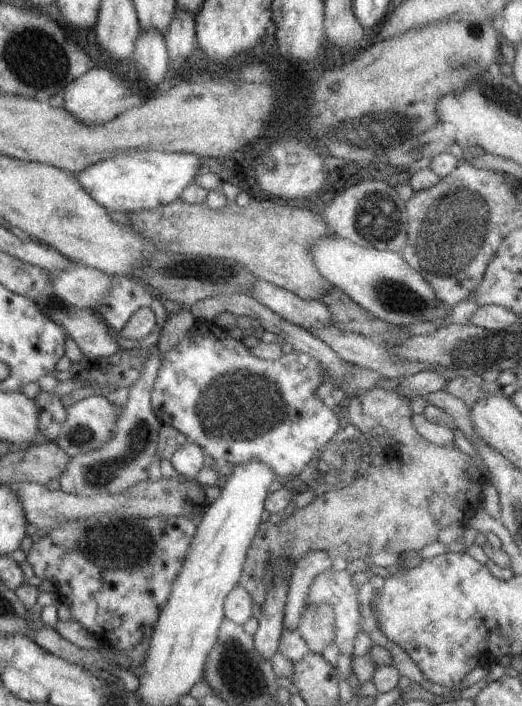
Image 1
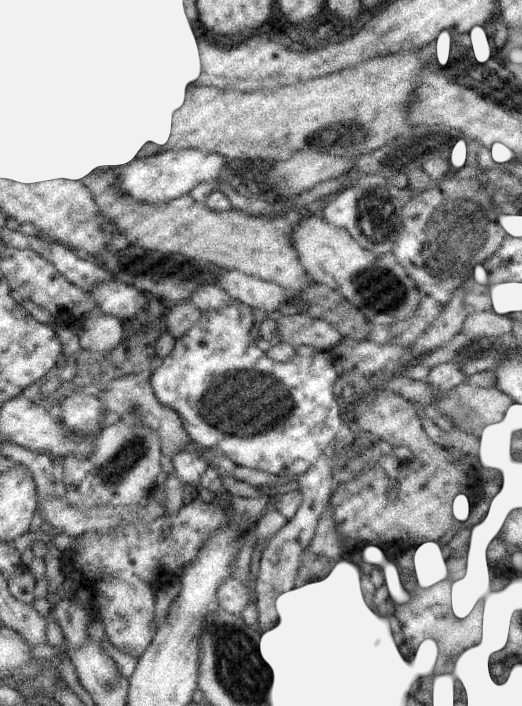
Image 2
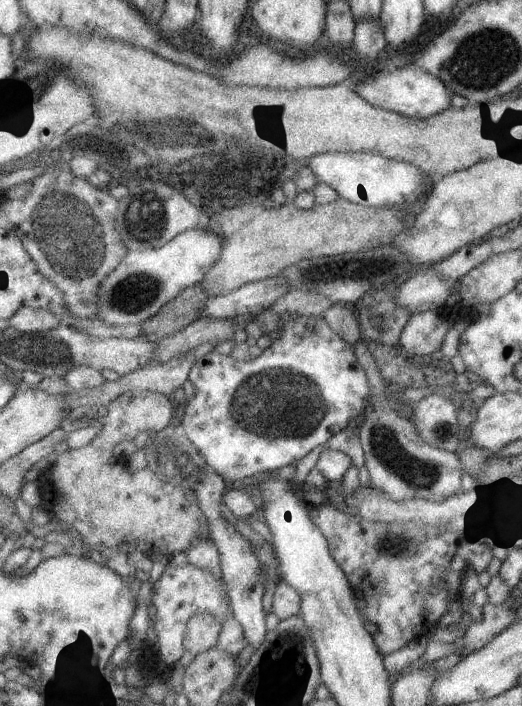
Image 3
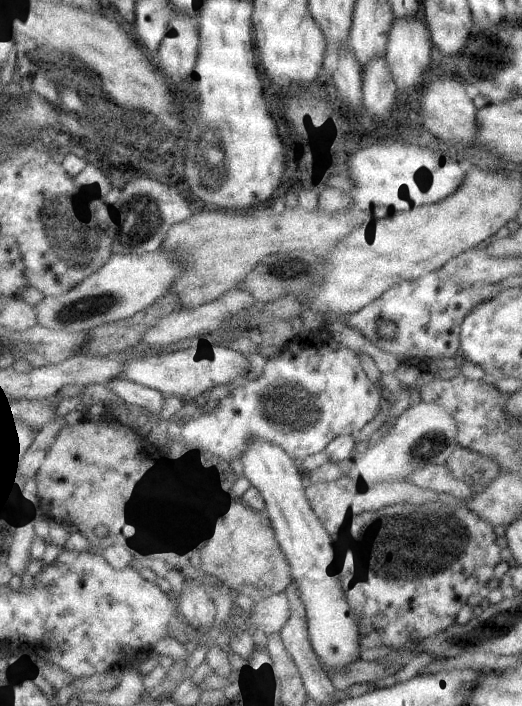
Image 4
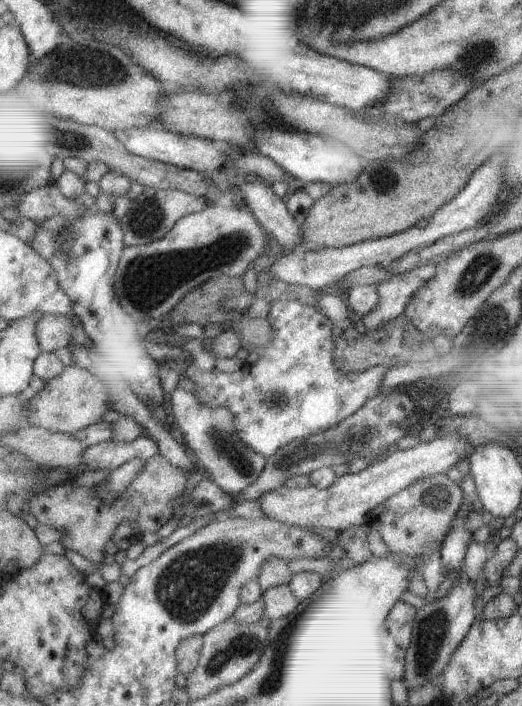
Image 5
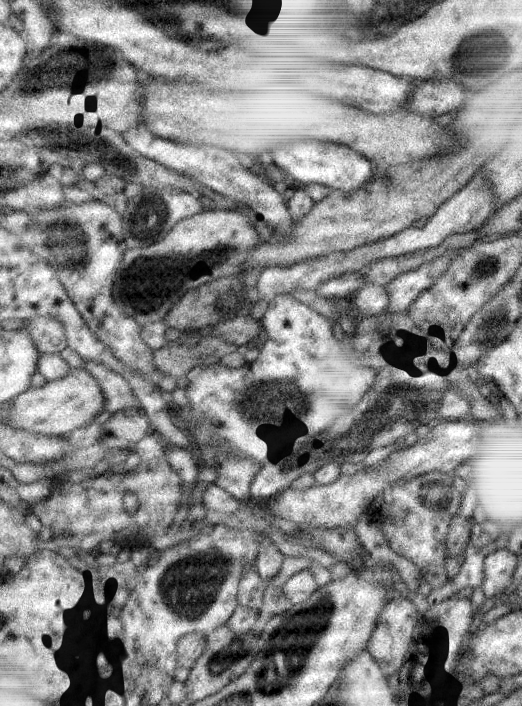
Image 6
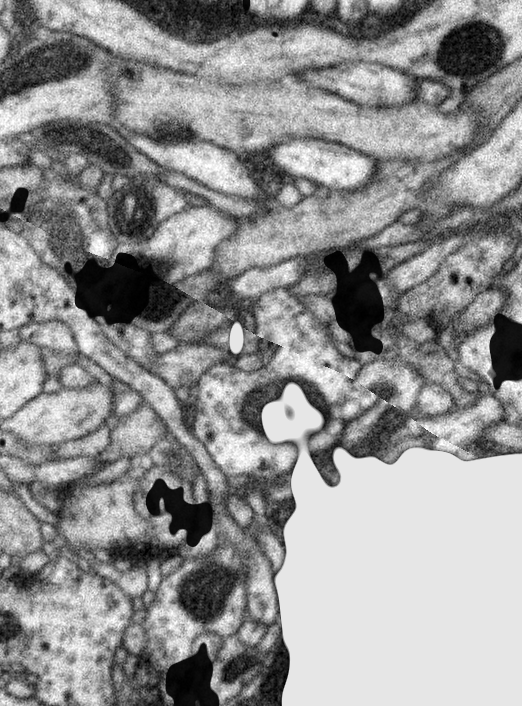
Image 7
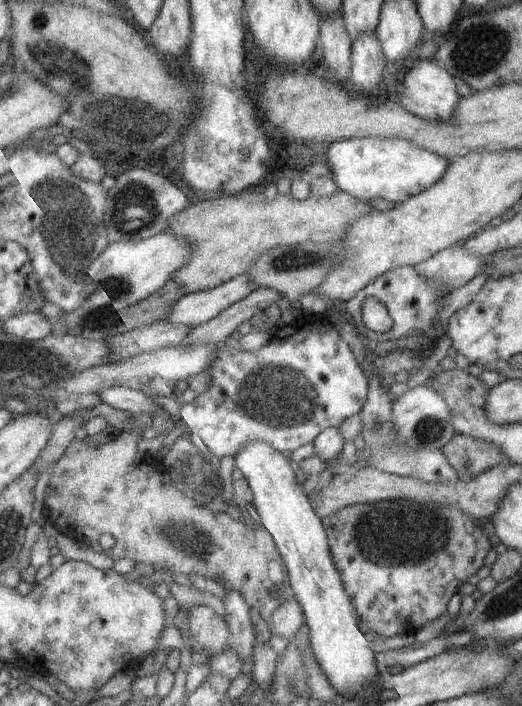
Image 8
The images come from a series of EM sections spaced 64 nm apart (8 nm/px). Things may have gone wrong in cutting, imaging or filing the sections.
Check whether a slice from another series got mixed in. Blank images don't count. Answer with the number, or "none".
none

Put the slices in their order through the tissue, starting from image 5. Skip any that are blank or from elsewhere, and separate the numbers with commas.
5, 6, 7, 2, 3, 1, 8, 4

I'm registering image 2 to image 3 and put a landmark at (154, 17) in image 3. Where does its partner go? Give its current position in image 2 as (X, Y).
(367, 17)

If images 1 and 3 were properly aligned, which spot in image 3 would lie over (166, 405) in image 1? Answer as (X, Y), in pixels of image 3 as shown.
(355, 405)

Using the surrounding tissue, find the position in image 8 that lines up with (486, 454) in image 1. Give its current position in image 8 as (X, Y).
(42, 464)

